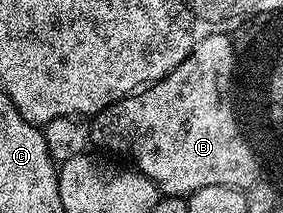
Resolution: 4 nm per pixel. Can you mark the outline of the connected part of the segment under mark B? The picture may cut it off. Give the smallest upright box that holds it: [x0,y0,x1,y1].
[88,34,259,197]

